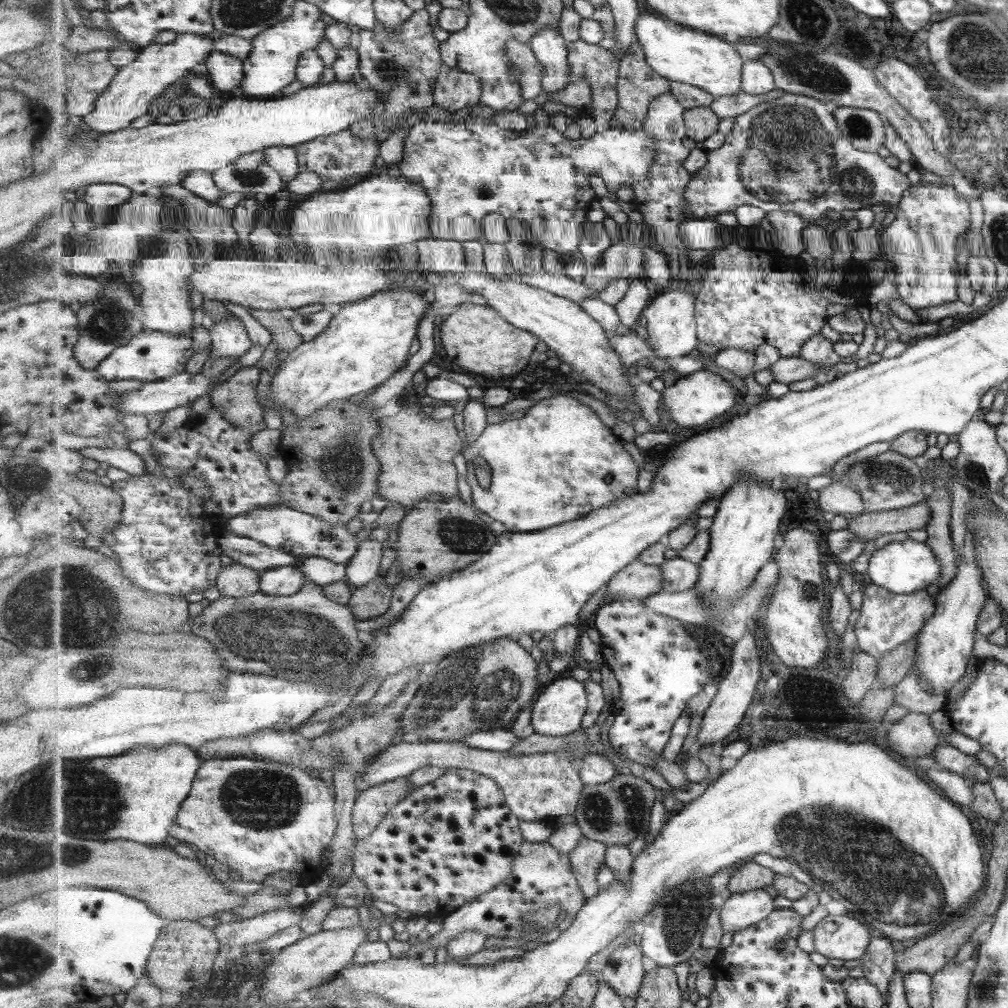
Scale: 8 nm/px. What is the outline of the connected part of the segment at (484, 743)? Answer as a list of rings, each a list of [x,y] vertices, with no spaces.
[[[510,728],[489,729],[468,734],[461,742],[471,746],[471,748],[477,748],[477,750],[489,750],[489,752],[507,754],[507,751],[511,751],[517,746],[520,738],[517,734],[513,734]]]

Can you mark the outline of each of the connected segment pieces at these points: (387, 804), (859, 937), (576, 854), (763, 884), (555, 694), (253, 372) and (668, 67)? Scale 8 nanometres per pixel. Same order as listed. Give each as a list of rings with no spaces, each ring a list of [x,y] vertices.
[[[408,777],[360,790],[352,812],[353,831],[358,840],[369,838],[388,812],[414,790]]]
[[[851,914],[827,915],[812,931],[816,952],[842,961],[861,958],[869,942],[865,926]]]
[[[583,837],[569,854],[577,882],[587,899],[600,891],[597,876],[601,866],[606,864],[607,847],[602,842]]]
[[[754,861],[740,863],[729,880],[728,888],[731,893],[749,892],[773,886],[776,873]]]
[[[558,678],[547,680],[540,691],[533,708],[533,728],[535,733],[551,736],[563,736],[581,730],[585,714],[588,714],[588,690],[586,681],[575,678]]]
[[[259,366],[238,368],[232,377],[219,384],[210,394],[214,406],[219,407],[227,415],[228,421],[237,428],[248,430],[250,434],[257,434],[268,428],[264,415],[265,409],[261,406],[258,397],[258,386],[264,376],[263,370]]]
[[[656,12],[641,13],[635,32],[645,49],[646,61],[663,78],[702,88],[715,97],[734,95],[743,90],[745,62],[733,47],[733,38],[722,38],[685,27]]]

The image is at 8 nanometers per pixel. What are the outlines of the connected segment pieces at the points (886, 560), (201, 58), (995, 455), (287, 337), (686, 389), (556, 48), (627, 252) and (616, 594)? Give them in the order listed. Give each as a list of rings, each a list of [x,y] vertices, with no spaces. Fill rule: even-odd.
[[[908,538],[889,542],[874,550],[867,561],[866,571],[871,583],[885,587],[885,590],[893,591],[895,594],[909,594],[925,589],[929,584],[935,584],[939,580],[940,565],[927,543]]]
[[[188,32],[176,34],[176,39],[171,43],[162,45],[154,42],[142,47],[134,61],[120,67],[109,88],[97,99],[96,109],[78,123],[85,129],[91,128],[104,134],[131,126],[135,118],[149,114],[154,98],[163,93],[167,86],[179,83],[181,78],[202,68],[214,50],[214,43],[206,35]]]
[[[981,417],[974,418],[965,425],[965,428],[957,434],[957,444],[960,451],[949,463],[953,474],[961,485],[967,488],[975,497],[987,496],[987,492],[993,486],[999,486],[1001,478],[1007,474],[1007,456],[1003,454],[1003,448],[995,442],[996,432]]]
[[[249,309],[249,312],[273,333],[273,342],[277,344],[277,354],[280,360],[285,360],[289,354],[304,344],[292,325],[290,318],[285,318],[279,309],[274,311]]]
[[[702,368],[690,375],[679,377],[673,385],[662,390],[662,405],[658,408],[658,413],[668,412],[671,420],[678,425],[677,428],[699,428],[733,408],[737,402],[737,392],[720,375]]]
[[[545,28],[532,38],[530,46],[536,57],[545,66],[542,87],[545,92],[562,91],[568,84],[568,42],[560,30]]]
[[[643,221],[643,224],[637,222],[628,222],[629,226],[629,240],[623,239],[619,244],[613,244],[605,256],[603,256],[602,264],[595,268],[591,268],[588,273],[585,274],[584,283],[589,285],[591,290],[597,294],[601,293],[605,288],[611,284],[611,282],[619,281],[621,279],[625,280],[645,280],[645,254],[643,254],[643,249],[648,248],[653,244],[651,236],[651,226],[647,222]]]
[[[637,560],[608,582],[605,602],[613,599],[625,600],[626,598],[646,600],[663,590],[664,577],[661,574],[660,566],[651,566]]]

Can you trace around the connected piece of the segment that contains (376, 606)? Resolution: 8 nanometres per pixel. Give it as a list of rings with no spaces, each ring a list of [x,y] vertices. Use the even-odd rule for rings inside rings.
[[[383,576],[375,577],[369,584],[356,587],[348,604],[357,620],[371,620],[383,616],[391,608],[393,589]]]

